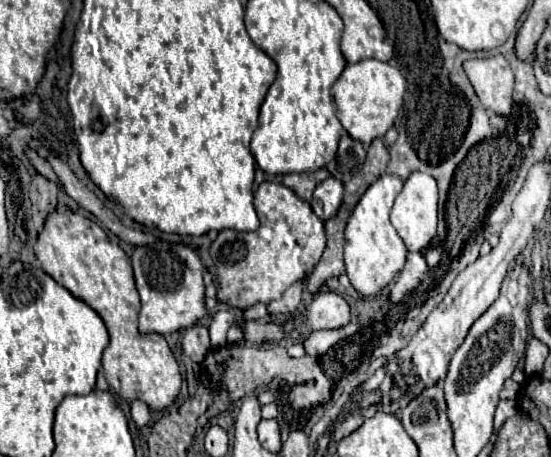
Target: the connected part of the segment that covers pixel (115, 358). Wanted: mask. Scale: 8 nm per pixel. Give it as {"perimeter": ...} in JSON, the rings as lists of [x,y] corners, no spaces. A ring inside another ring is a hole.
{"perimeter":[[[55,211],[45,221],[45,229],[39,235],[37,245],[35,245],[35,255],[37,255],[43,271],[49,273],[59,285],[63,285],[73,297],[81,299],[91,309],[95,309],[97,315],[103,319],[105,327],[109,329],[111,341],[103,353],[103,373],[105,373],[105,379],[111,385],[111,389],[125,401],[141,399],[149,409],[155,409],[155,411],[163,411],[169,405],[173,405],[175,399],[179,397],[181,383],[183,383],[181,371],[179,371],[175,355],[171,353],[163,335],[159,335],[159,333],[143,335],[137,329],[137,317],[139,317],[141,303],[139,303],[139,293],[135,289],[133,269],[131,269],[131,263],[129,263],[129,257],[125,255],[125,251],[115,241],[111,241],[107,237],[107,233],[95,221],[89,221],[83,215],[73,213],[73,211]]]}

